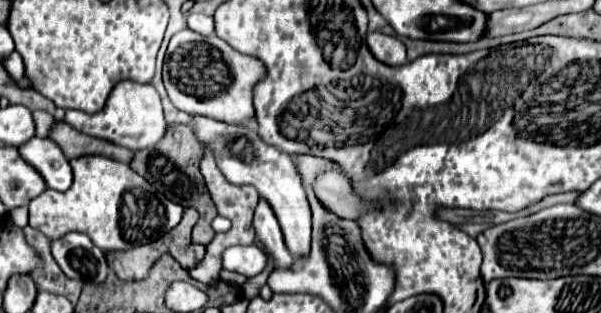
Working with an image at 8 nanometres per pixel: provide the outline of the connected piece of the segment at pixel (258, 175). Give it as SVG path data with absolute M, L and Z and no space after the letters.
M191 115L191 117L195 137L201 141L205 149L209 149L215 155L217 167L221 169L225 179L235 185L253 185L259 197L263 197L275 211L289 253L295 259L305 259L309 255L311 245L311 209L301 185L301 177L291 157L275 147L265 145L255 131L243 125L229 125L203 115Z

